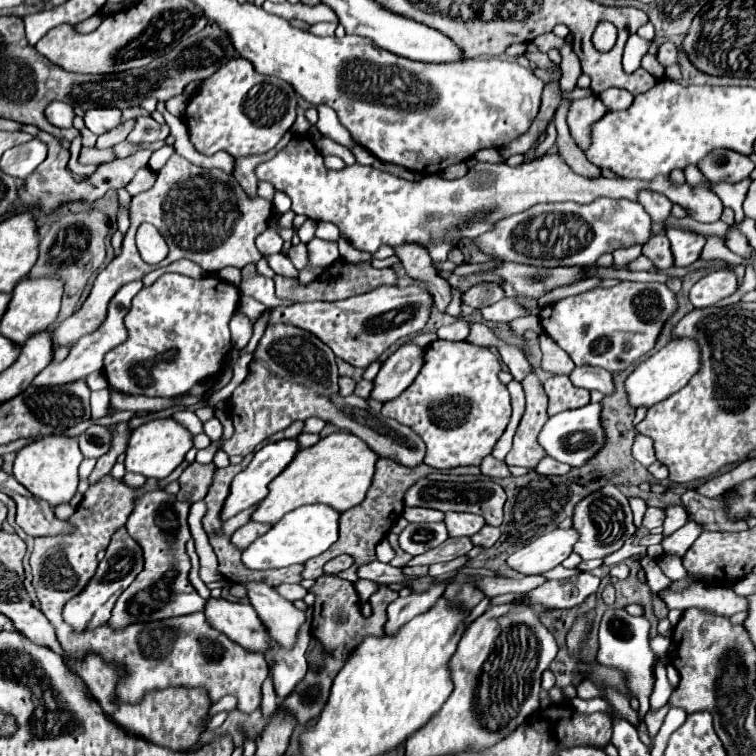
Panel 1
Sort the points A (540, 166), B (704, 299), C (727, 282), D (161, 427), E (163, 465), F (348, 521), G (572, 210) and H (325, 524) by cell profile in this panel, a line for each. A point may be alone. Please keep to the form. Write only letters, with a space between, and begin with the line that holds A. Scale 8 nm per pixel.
A
B C
D E
F
G
H

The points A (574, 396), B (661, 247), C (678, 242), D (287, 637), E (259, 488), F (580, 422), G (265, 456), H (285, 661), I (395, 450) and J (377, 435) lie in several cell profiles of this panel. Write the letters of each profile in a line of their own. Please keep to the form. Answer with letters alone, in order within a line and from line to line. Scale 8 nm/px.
A
B
C
D
E G
F
H
I J

